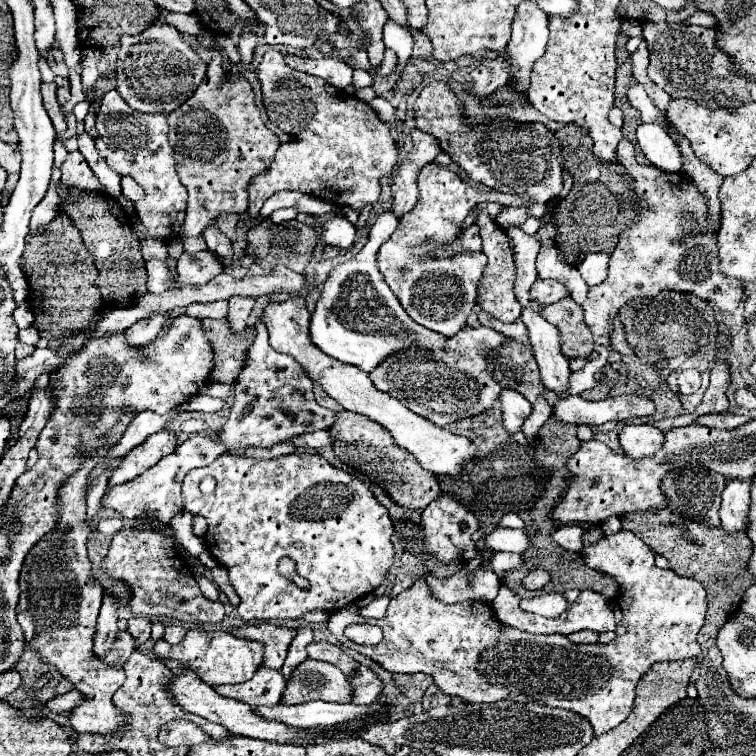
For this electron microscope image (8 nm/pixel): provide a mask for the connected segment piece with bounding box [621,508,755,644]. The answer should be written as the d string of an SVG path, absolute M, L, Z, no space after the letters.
M671 508L657 512L643 512L643 514L627 514L621 518L621 528L637 534L637 538L649 544L651 552L665 556L673 572L687 578L695 578L705 586L709 608L707 608L705 626L699 632L701 644L719 634L719 630L729 620L729 616L739 610L745 590L751 584L755 584L755 578L747 572L753 542L747 538L745 532L727 534L723 532L721 526L711 528L701 522L691 522L685 516L675 514Z

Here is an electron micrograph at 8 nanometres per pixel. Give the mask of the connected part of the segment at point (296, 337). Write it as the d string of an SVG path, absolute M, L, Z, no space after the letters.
M289 298L283 304L267 304L265 312L263 312L263 322L267 324L269 330L269 344L283 354L293 356L309 374L311 380L319 382L321 388L335 398L345 410L367 416L369 420L375 420L377 424L381 424L385 430L389 430L389 434L393 436L393 442L401 448L405 448L409 454L413 454L417 458L417 462L433 472L433 474L459 474L463 470L463 466L475 458L475 444L469 442L465 436L455 436L451 432L447 432L445 428L439 428L435 424L431 424L429 420L413 414L411 410L407 410L399 400L391 398L385 392L379 392L373 382L369 380L367 372L349 366L349 364L341 364L337 360L333 360L331 356L327 356L325 352L321 352L317 346L311 344L309 340L309 310L305 306L303 298Z

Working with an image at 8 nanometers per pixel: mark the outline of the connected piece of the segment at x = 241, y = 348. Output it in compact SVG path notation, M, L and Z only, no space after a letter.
M201 320L205 328L205 336L215 352L213 358L213 372L209 374L209 382L223 382L233 384L245 366L247 348L251 346L255 332L249 334L233 334L227 320Z

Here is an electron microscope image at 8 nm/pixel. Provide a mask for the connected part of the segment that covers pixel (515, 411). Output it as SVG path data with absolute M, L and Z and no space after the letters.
M503 390L501 396L501 412L503 412L503 426L507 432L521 430L525 418L531 414L531 404L519 392Z

